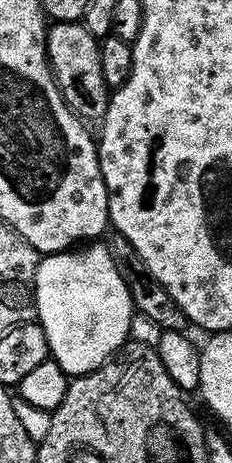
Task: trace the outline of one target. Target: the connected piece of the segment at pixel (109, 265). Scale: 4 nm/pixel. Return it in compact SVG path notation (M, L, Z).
M84 244L79 248L63 250L61 254L45 254L36 269L36 318L46 332L51 361L59 364L70 376L88 374L111 358L125 342L129 341L134 317L132 297L118 276L118 268L110 256L107 245Z

